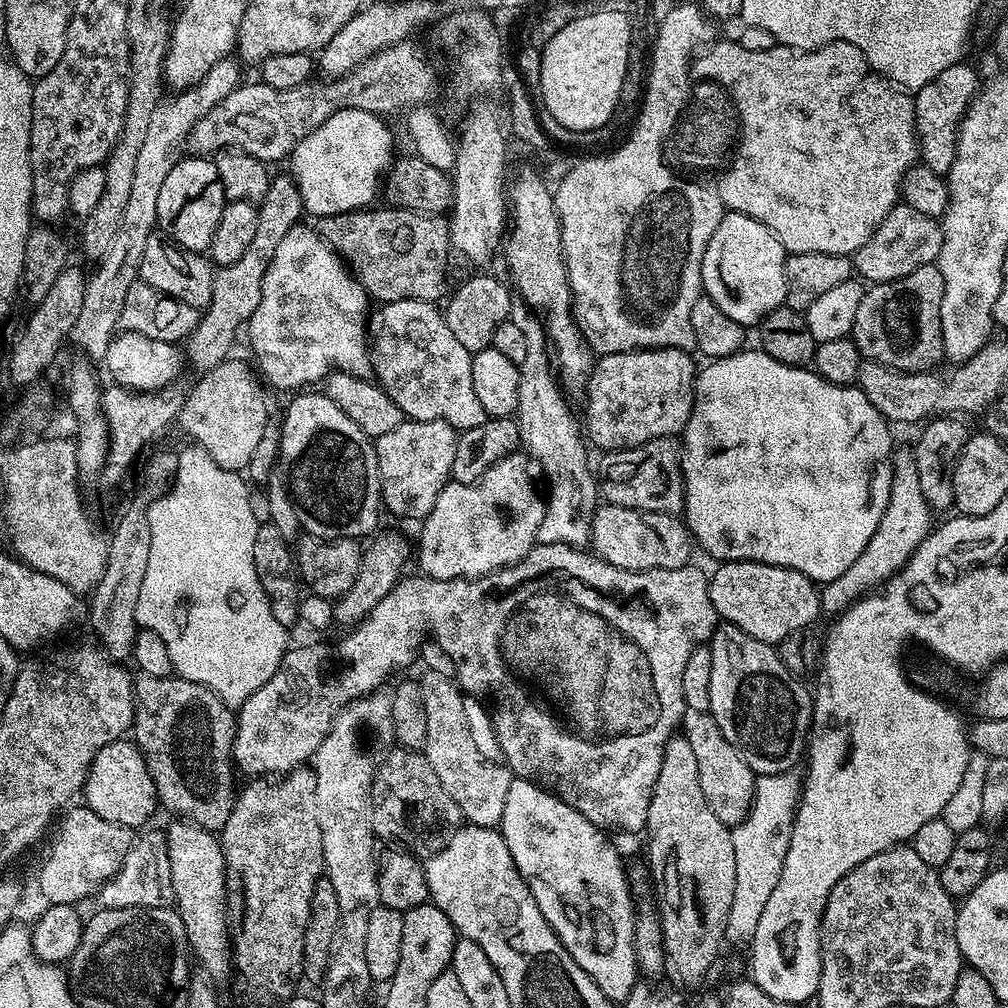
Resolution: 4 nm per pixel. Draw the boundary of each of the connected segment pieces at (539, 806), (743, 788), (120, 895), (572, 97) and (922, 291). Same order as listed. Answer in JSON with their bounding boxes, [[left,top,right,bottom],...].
[[498,778,638,1002],[682,711,756,826],[98,831,176,908],[540,10,632,134],[851,264,944,372]]

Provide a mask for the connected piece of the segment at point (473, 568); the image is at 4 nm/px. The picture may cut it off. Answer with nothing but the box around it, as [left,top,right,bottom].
[420,454,545,580]

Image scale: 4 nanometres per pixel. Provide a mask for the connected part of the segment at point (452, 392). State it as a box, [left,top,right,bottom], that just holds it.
[370,300,489,430]

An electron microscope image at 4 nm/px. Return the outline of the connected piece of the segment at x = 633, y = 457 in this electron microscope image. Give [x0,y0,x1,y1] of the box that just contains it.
[598,436,684,513]

